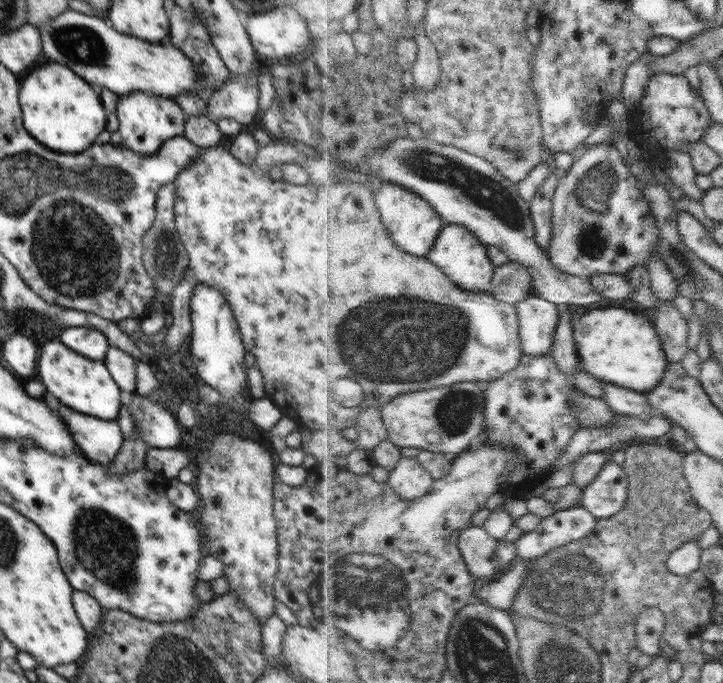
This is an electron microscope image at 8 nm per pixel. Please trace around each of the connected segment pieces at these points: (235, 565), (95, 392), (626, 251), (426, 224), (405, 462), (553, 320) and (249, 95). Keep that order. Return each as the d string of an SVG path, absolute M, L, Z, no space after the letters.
M216 433L209 447L206 461L197 465L197 479L194 489L199 497L194 517L201 525L204 538L204 551L223 564L223 575L229 580L229 592L245 602L251 613L262 624L274 613L274 583L279 569L277 524L273 511L273 484L276 482L276 455L267 451L263 445L237 434L222 435Z
M48 342L37 358L37 370L46 390L72 410L114 421L122 407L124 392L114 382L103 361L86 358L62 342Z
M602 142L594 146L589 146L585 155L581 159L576 160L570 170L562 173L561 184L554 200L554 242L552 242L552 247L549 248L552 263L554 263L558 269L564 271L564 273L588 277L602 275L604 273L627 275L630 271L634 271L634 267L650 265L650 261L652 261L655 252L661 253L662 230L660 230L656 216L653 215L651 204L646 202L646 200L642 200L642 194L638 192L637 185L638 180L636 176L632 175L630 166L628 166L628 163L626 163L626 160L624 160L622 154L620 154L620 150L616 148L616 145Z
M384 180L378 181L376 184L380 188L376 193L378 206L382 210L382 219L393 235L394 241L410 254L416 254L418 257L429 257L446 226L442 216L428 201L428 198L422 197L398 182Z
M415 456L403 457L396 470L390 473L389 484L404 499L414 500L430 493L434 481L433 474Z
M533 289L531 295L517 305L525 354L544 356L552 353L561 323L559 304L542 298Z
M254 75L232 76L209 96L206 100L208 103L207 114L200 115L208 116L213 121L221 118L234 118L243 126L248 126L253 122L254 116L258 114L258 94L258 77Z

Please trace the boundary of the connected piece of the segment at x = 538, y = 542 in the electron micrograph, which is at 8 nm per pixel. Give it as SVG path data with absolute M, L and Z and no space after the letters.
M583 504L543 518L538 528L524 533L516 541L518 556L523 560L532 560L534 557L544 556L557 548L582 540L596 530L599 519Z

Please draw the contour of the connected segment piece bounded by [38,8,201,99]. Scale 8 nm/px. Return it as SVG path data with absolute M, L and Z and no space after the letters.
M68 8L48 24L38 26L38 30L43 44L43 58L48 56L46 62L60 62L70 67L78 76L82 76L86 82L96 84L95 88L108 88L118 96L140 91L173 99L174 96L188 94L193 88L197 88L197 82L201 80L198 67L178 47L172 44L164 47L161 43L150 43L120 34L113 26L108 26L103 18L95 15L86 15Z

